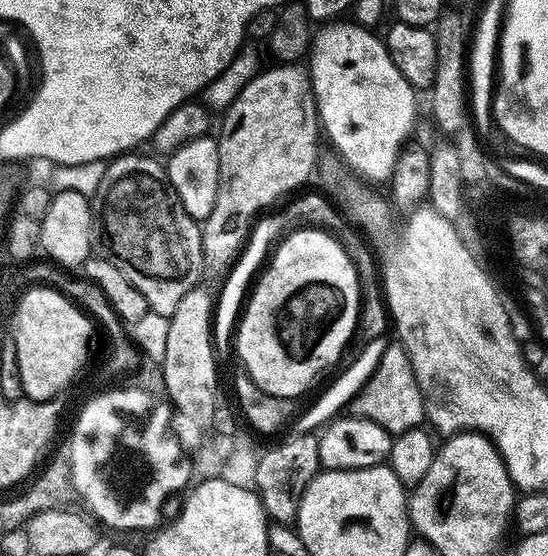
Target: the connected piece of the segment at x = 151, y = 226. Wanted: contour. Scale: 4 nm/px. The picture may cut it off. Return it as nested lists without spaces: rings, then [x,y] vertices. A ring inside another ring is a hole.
[[[125,153],[109,162],[104,168],[102,185],[90,197],[95,230],[104,238],[103,254],[126,276],[126,281],[138,289],[148,302],[148,310],[170,317],[178,309],[178,301],[201,282],[206,256],[204,253],[201,224],[182,209],[178,193],[170,185],[166,167],[159,158],[151,159],[140,153]]]

